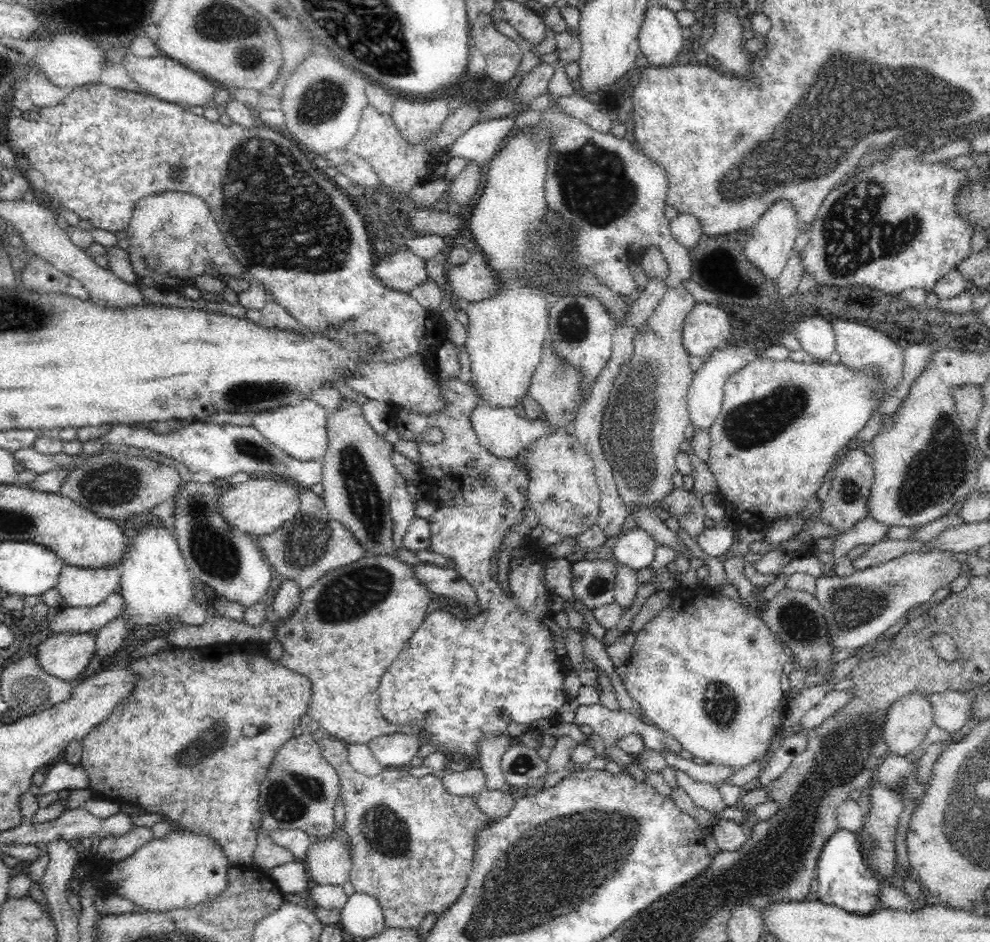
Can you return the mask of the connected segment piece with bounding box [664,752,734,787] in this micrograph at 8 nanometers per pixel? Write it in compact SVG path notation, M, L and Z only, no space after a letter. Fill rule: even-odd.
M664 752L664 758L669 766L681 770L687 774L694 782L702 782L702 784L710 784L710 786L718 787L720 783L726 780L733 770L725 766L710 766L709 764L695 764L692 759L683 759L677 754Z

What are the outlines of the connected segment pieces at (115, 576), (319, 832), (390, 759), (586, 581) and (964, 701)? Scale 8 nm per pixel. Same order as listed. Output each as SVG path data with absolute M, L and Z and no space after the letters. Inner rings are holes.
M69 565L62 568L57 589L64 600L64 607L94 608L119 586L120 569L86 571Z
M294 736L287 740L274 755L266 778L259 786L258 810L260 831L299 830L310 837L326 837L336 832L334 805L338 797L338 775L322 756L317 736Z
M394 734L394 736L378 736L370 740L368 745L382 768L398 769L415 757L419 739L419 734L418 736Z
M614 558L590 563L580 562L573 567L572 572L573 596L580 599L581 606L590 607L592 610L615 602L619 564Z
M957 692L932 694L927 701L932 707L933 724L950 734L964 726L972 704L970 696Z

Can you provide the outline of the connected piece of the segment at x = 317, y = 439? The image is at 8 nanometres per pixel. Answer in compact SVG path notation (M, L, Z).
M310 397L298 404L285 404L282 408L266 409L255 414L253 425L261 436L297 460L315 460L323 457L328 448L327 414L325 408Z

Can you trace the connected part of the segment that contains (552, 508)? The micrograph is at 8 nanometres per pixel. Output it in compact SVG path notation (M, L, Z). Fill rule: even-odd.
M556 435L532 442L526 454L529 467L527 500L539 524L564 536L580 536L598 522L601 493L595 467L575 435Z

